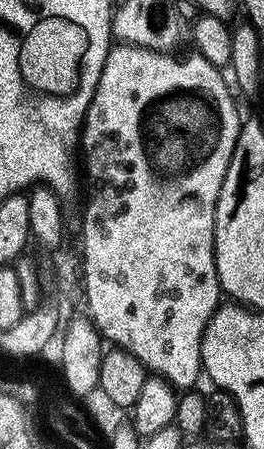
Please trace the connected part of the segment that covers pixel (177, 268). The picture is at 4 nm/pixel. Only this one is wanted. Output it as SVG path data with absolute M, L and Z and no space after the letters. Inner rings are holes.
M114 44L110 47L100 72L100 80L96 84L96 92L86 110L86 119L82 121L80 154L81 157L82 154L86 157L86 174L94 185L94 195L86 202L80 247L85 259L86 302L91 310L88 318L94 329L107 343L136 356L136 360L140 360L140 364L144 364L151 375L166 379L175 388L194 388L199 385L198 374L200 378L203 373L202 333L220 305L220 287L214 259L214 213L216 200L220 196L220 184L224 184L226 169L236 148L240 117L238 118L238 106L230 95L231 83L222 79L223 71L219 67L204 60L204 56L197 52L190 52L187 58L173 58L174 56L170 52L150 50L141 44Z

